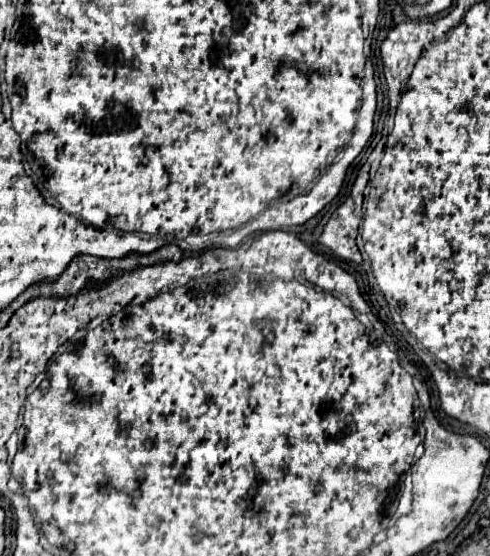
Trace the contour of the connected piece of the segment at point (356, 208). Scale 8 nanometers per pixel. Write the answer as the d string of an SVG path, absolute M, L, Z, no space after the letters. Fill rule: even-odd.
M366 161L360 167L350 195L332 213L320 235L320 245L328 247L336 257L344 261L354 261L358 265L364 265L362 253L356 245L356 235L362 221L362 199L364 199L362 191L370 180L370 168L370 161Z

